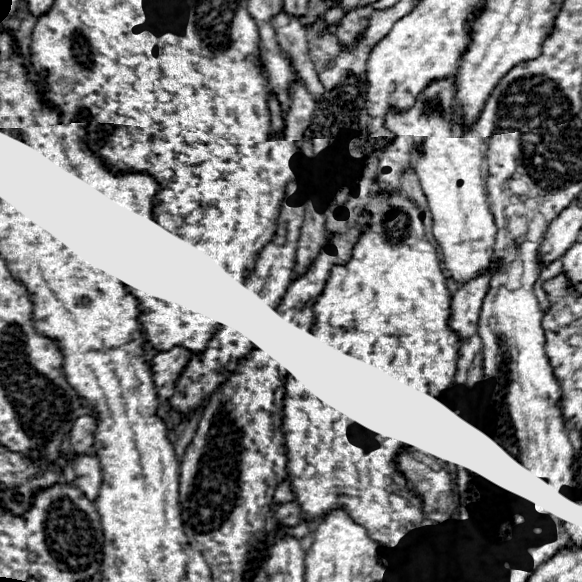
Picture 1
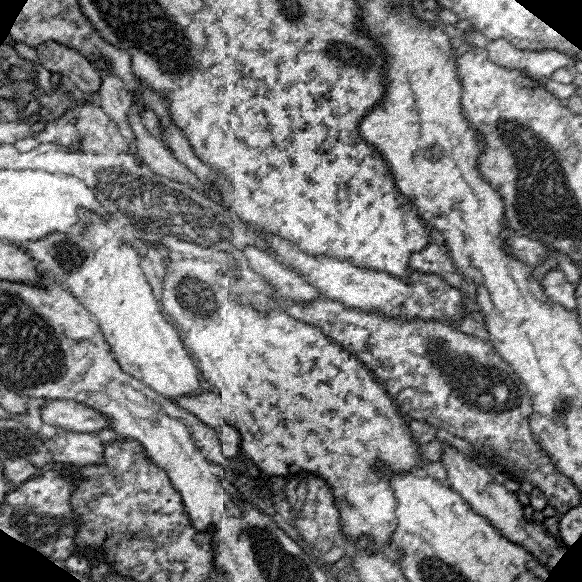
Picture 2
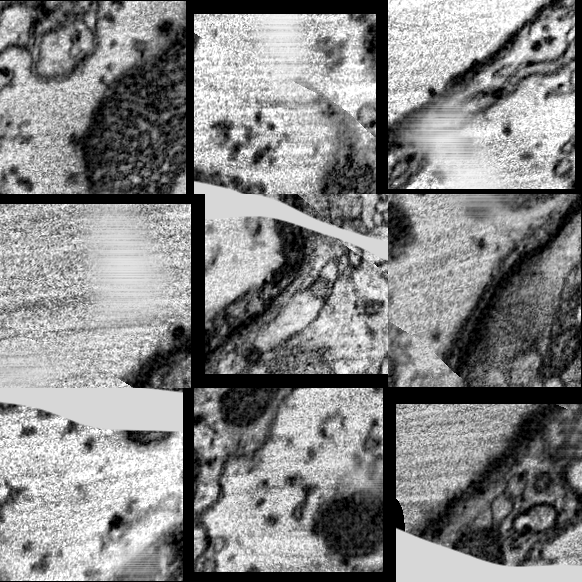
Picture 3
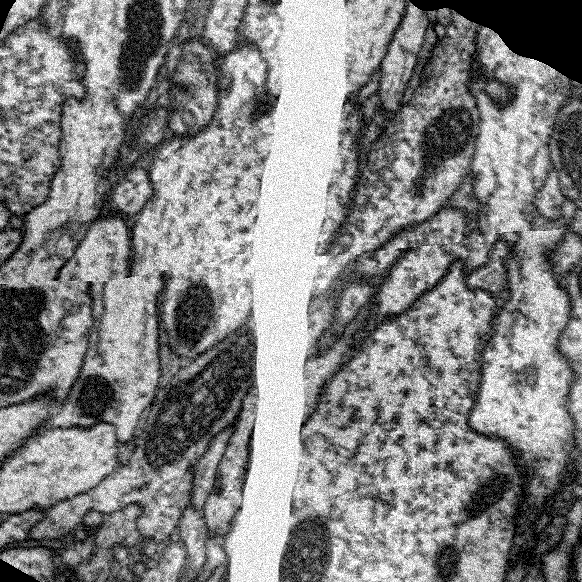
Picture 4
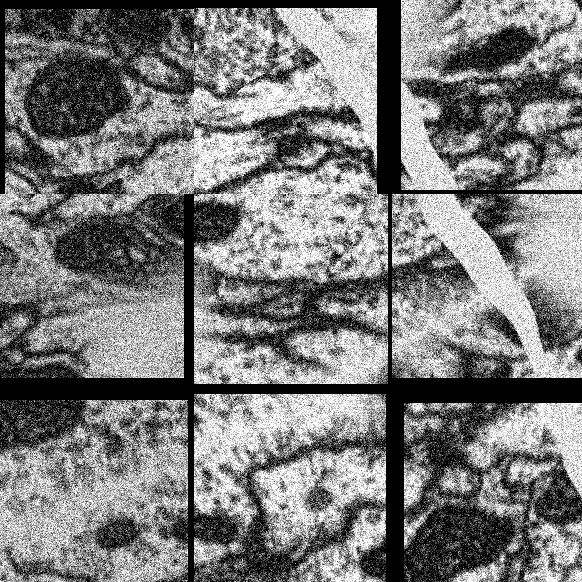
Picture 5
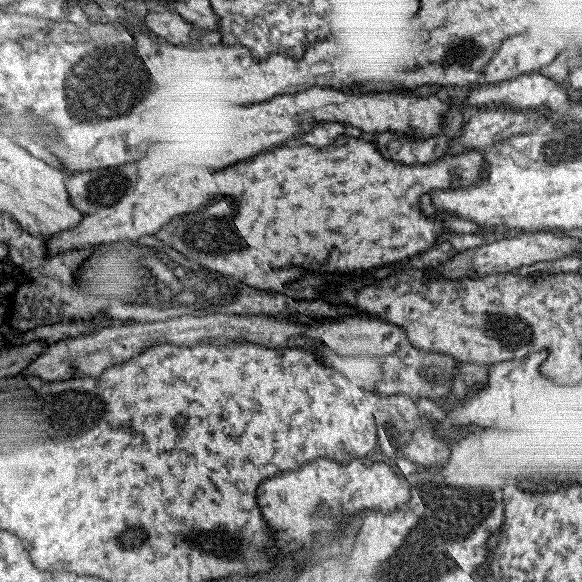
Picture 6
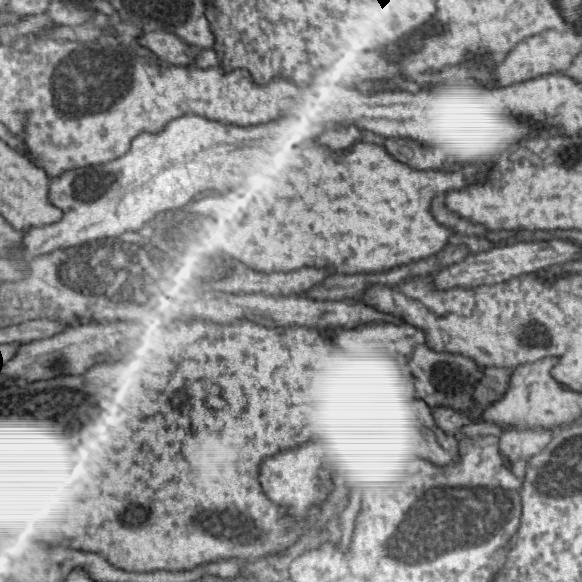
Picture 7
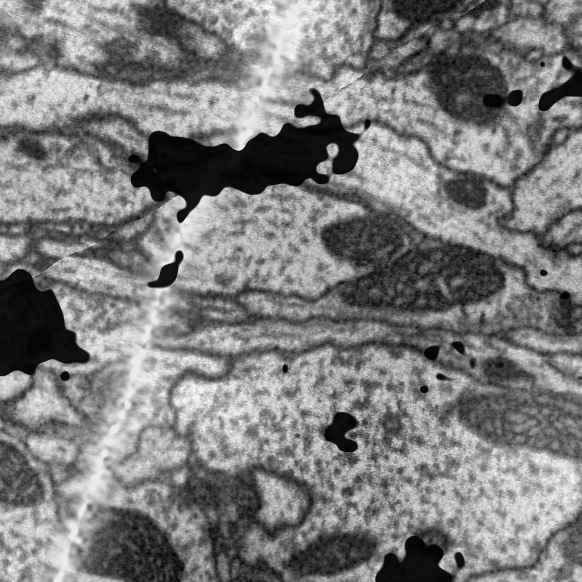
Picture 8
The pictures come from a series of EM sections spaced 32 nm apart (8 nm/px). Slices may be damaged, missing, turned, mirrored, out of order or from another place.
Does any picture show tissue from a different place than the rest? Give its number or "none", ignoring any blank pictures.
3

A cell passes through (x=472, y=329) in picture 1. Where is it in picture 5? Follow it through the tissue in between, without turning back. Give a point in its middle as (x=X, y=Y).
(x=311, y=153)

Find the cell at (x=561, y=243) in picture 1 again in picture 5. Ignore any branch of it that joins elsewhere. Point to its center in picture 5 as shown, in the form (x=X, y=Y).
(x=151, y=68)

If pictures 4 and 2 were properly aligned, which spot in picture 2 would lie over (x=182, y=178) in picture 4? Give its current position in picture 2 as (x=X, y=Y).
(x=275, y=431)

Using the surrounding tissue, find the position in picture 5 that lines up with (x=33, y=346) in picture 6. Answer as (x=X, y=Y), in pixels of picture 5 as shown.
(x=14, y=322)

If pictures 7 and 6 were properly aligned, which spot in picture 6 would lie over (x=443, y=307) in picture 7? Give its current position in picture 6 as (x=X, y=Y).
(x=427, y=304)

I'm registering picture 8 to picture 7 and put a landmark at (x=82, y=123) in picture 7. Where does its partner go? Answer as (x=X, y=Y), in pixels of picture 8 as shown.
(x=475, y=130)

